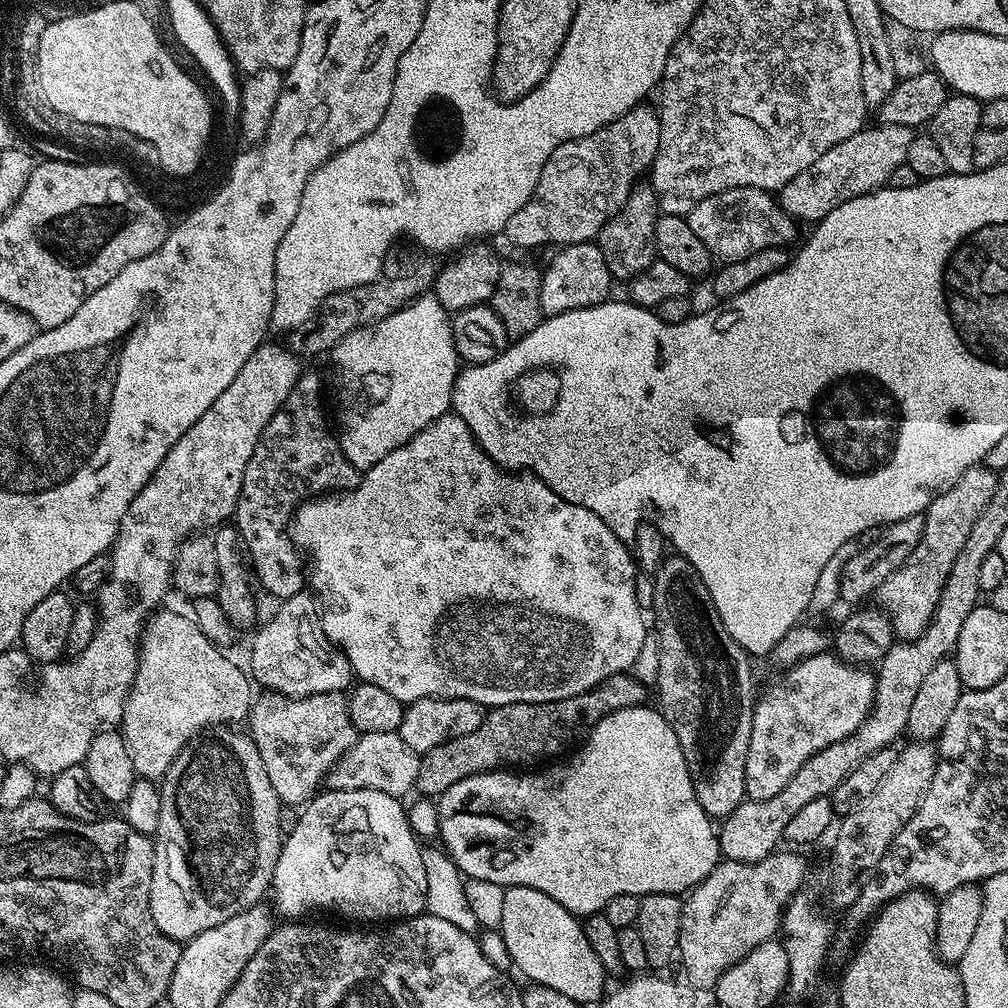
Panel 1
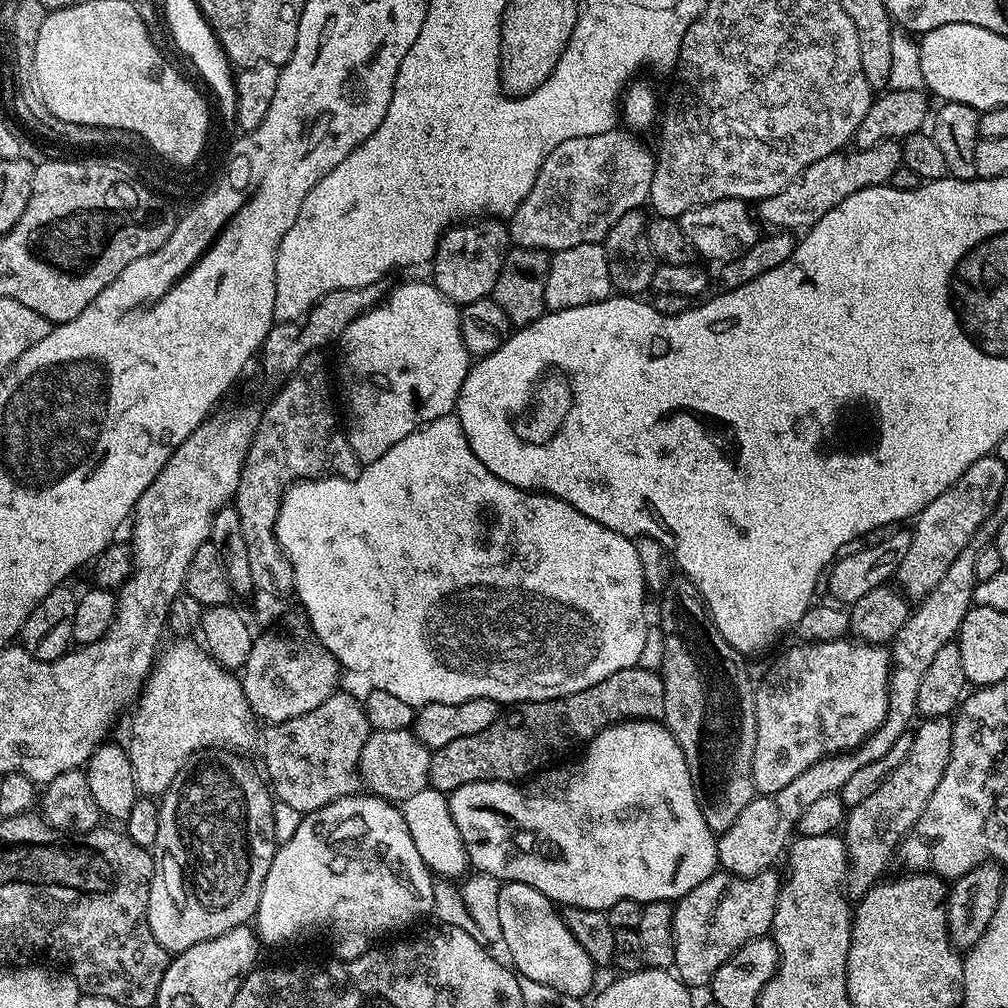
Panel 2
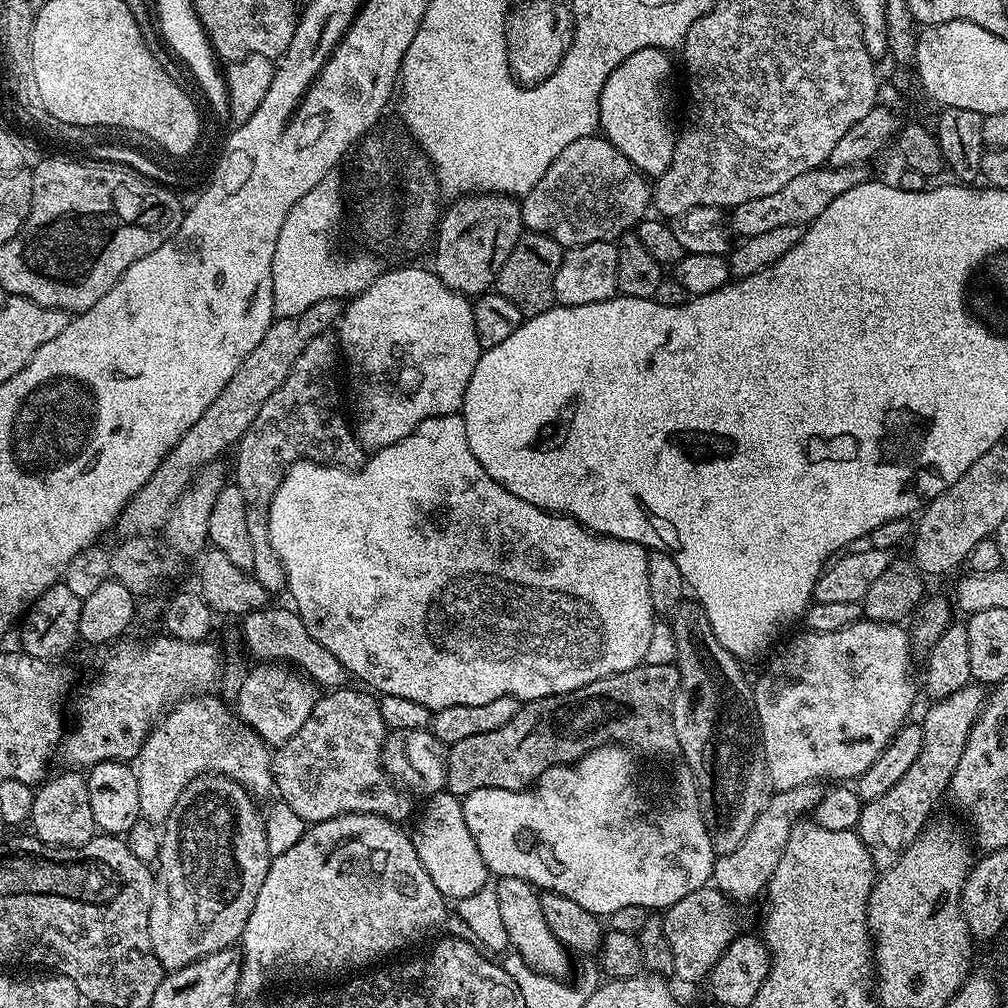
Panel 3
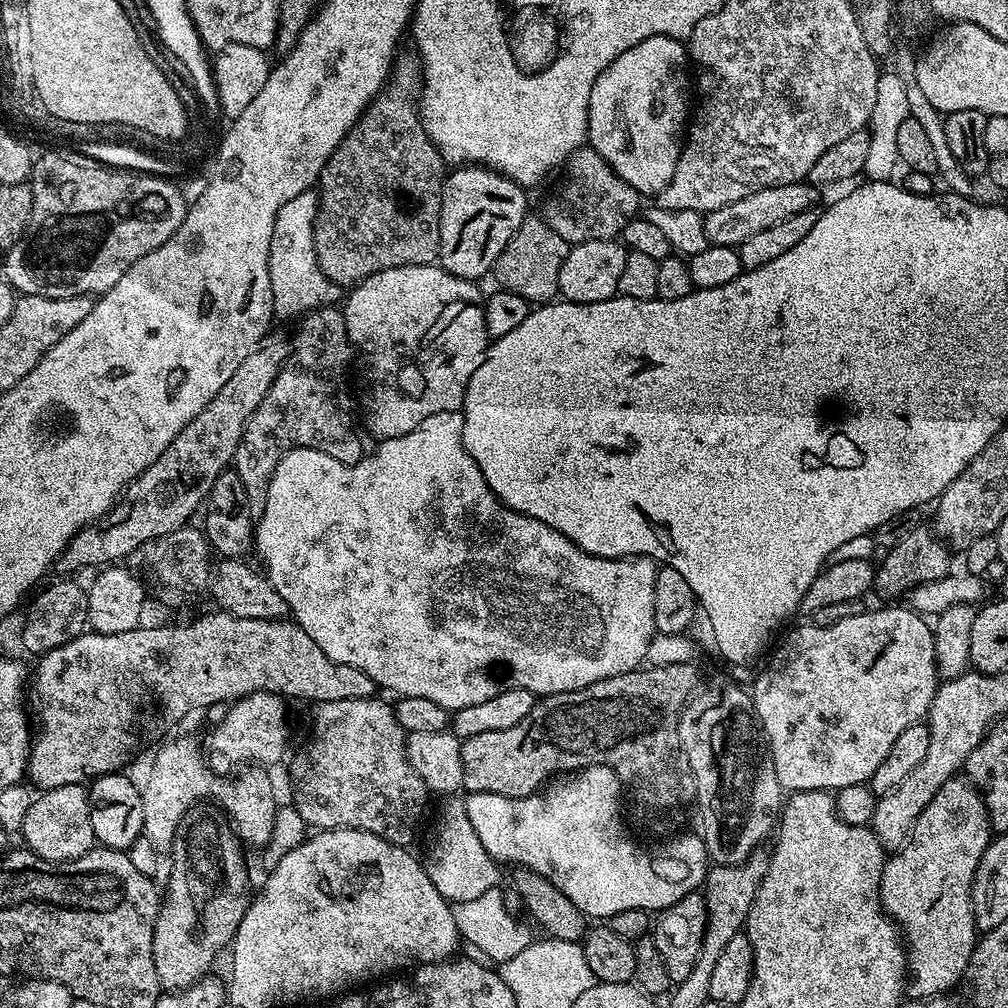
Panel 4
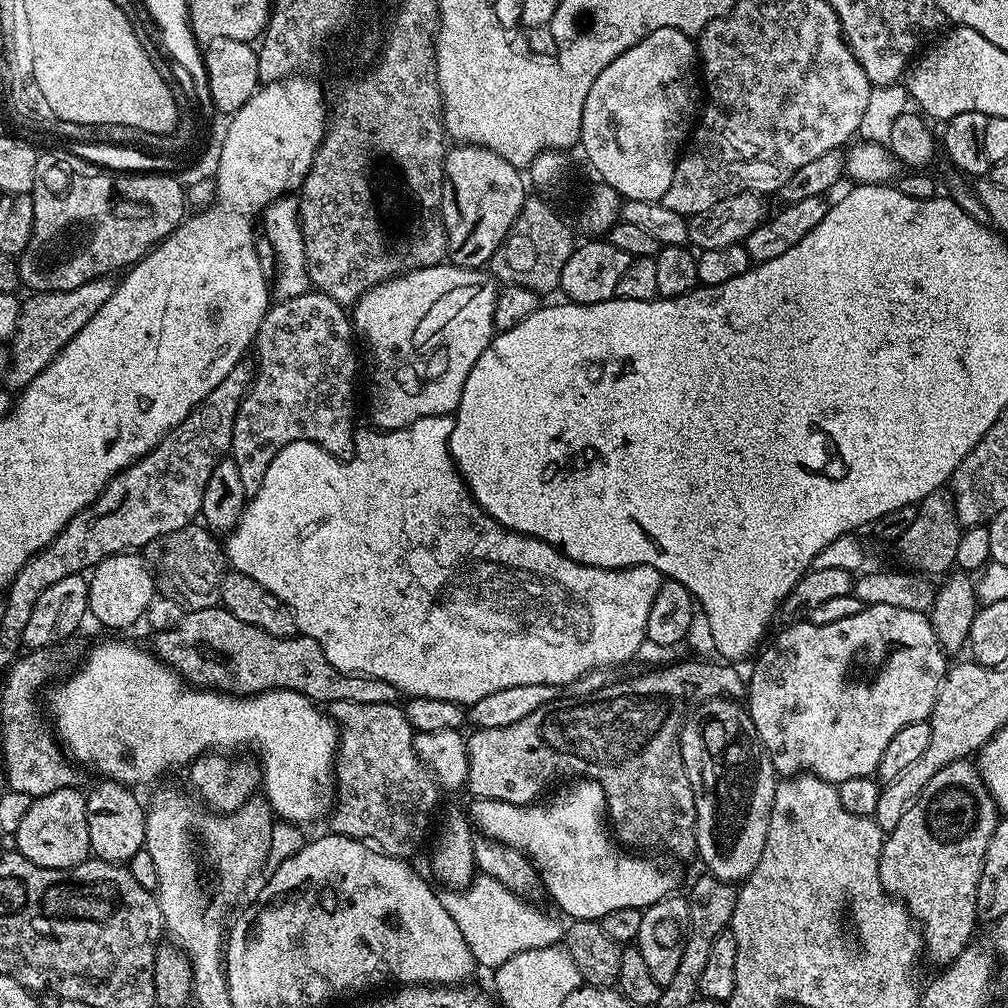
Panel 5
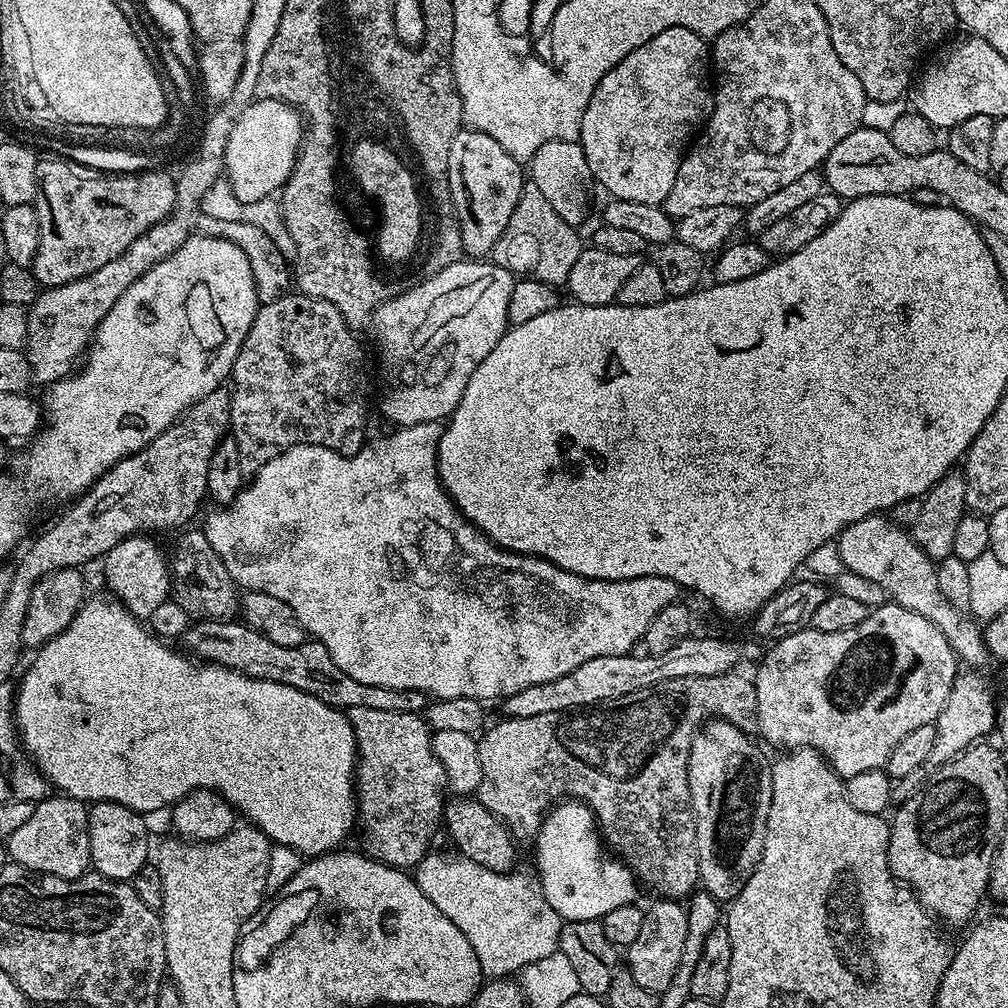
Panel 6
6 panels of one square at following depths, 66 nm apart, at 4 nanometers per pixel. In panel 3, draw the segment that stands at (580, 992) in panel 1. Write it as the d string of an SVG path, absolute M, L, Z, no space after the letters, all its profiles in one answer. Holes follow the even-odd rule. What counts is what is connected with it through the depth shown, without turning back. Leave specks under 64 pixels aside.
M501 876L495 881L496 897L498 898L498 914L502 914L502 926L506 926L508 943L514 952L522 957L534 971L557 978L568 975L568 957L570 952L560 944L558 938L551 933L543 918L542 906L537 889L526 883L522 878Z

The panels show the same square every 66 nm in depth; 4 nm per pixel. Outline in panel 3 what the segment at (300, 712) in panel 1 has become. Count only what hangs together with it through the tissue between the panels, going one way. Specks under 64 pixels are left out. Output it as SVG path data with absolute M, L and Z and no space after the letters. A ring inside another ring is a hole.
M345 686L321 695L310 718L306 718L302 730L298 730L294 738L275 749L271 779L276 780L276 788L280 791L279 799L286 806L290 806L290 810L294 810L294 814L298 814L298 818L302 818L305 825L317 824L347 812L384 816L393 822L404 822L408 815L407 820L413 815L413 797L397 787L385 774L380 762L384 738L390 731L383 722L380 701L371 691L352 687Z

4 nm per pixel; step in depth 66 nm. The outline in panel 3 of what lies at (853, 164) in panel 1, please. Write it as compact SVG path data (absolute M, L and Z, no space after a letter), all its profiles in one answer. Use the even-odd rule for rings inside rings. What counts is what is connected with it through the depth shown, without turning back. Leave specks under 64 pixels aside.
M825 166L810 170L806 174L798 174L798 178L786 182L782 190L774 190L774 194L766 194L766 198L750 198L750 202L742 202L736 208L731 209L731 231L735 235L737 232L737 237L743 238L763 234L766 230L774 230L778 226L790 226L791 224L807 226L818 218L818 214L822 214L822 210L826 210L826 206L830 206L834 197L869 179L868 170L864 166L854 168Z

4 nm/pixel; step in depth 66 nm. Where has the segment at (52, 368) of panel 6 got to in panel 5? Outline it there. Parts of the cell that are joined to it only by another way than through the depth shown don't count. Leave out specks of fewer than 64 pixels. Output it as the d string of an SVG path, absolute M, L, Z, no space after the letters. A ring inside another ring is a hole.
M105 278L91 280L86 282L86 286L78 286L74 290L37 292L29 295L29 300L25 299L21 303L18 326L10 341L10 367L6 373L9 384L7 387L12 390L22 390L31 380L38 378L38 374L42 374L42 370L46 370L46 366L50 366L50 362L55 356L78 334L78 330L82 330L82 326L86 326L86 322L90 322L90 318L94 318L94 314L98 314L102 302L106 302L106 298L110 298L113 287L113 281Z

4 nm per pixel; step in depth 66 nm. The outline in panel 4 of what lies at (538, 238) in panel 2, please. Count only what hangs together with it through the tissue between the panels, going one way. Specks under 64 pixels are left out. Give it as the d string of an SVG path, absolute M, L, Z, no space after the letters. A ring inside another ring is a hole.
M590 146L576 149L567 157L564 181L560 189L544 204L542 218L570 246L595 240L611 240L623 233L631 220L637 219L642 203L640 193L634 190Z

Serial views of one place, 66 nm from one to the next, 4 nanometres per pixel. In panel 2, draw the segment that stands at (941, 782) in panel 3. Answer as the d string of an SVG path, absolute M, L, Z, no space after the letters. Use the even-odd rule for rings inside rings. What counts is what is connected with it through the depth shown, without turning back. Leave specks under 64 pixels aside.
M921 719L912 732L912 745L910 754L906 754L906 762L894 769L882 786L870 794L870 798L847 809L842 839L848 851L846 892L849 897L863 896L887 873L884 871L888 863L894 860L894 849L916 825L922 810L926 810L926 802L930 802L930 794L934 794L938 782L942 782L942 774L946 774L946 762L950 762L951 745L951 719Z

